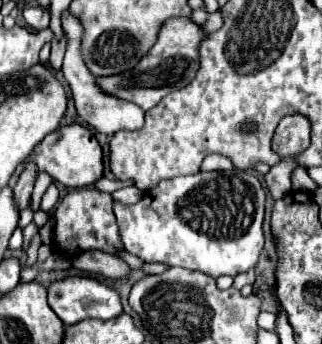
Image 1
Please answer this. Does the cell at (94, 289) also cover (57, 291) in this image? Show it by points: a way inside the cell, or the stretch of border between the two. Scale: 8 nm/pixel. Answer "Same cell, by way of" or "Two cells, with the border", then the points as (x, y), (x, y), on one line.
Same cell, by way of (76, 286)

